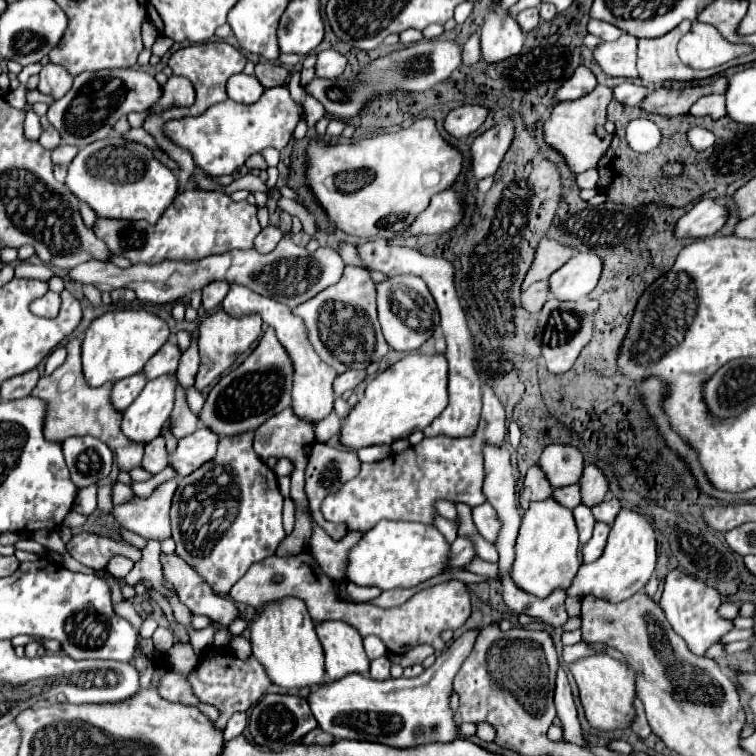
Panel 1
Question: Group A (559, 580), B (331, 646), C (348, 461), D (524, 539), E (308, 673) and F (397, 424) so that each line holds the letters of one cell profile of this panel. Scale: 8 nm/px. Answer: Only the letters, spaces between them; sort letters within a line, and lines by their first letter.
A D
B
C
E
F

